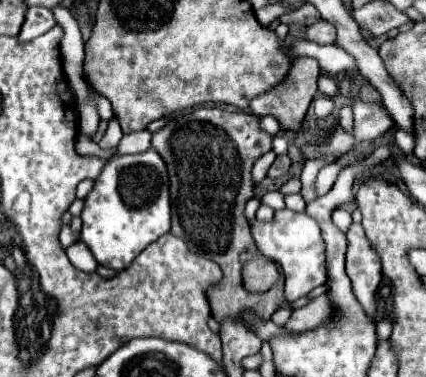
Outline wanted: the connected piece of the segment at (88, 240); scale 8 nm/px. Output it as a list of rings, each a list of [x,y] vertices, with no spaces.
[[[149,149],[139,155],[127,155],[117,157],[113,155],[101,175],[95,181],[93,191],[85,199],[85,207],[81,211],[83,229],[81,229],[81,241],[91,249],[95,261],[103,267],[109,267],[113,271],[123,271],[129,267],[129,263],[153,241],[157,241],[161,235],[165,235],[171,229],[171,195],[169,195],[169,175],[165,161],[155,149]]]

